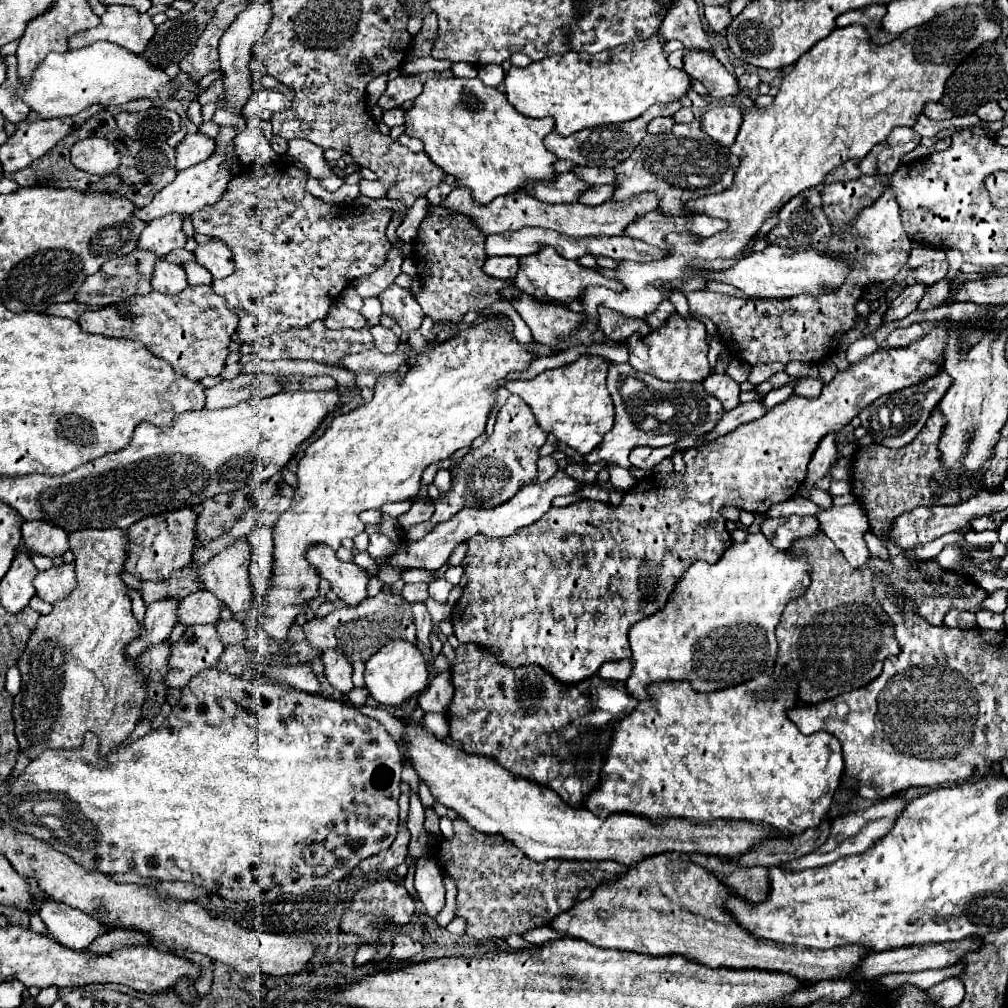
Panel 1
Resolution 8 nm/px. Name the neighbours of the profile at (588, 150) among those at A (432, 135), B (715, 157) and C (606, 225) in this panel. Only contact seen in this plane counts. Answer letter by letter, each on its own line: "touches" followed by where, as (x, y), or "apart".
A: touches (547, 147)
B: touches (631, 151)
C: apart

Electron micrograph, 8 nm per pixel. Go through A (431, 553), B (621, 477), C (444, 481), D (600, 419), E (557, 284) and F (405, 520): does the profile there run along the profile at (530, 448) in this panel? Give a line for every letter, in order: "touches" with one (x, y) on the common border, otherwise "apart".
A: touches (472, 507)
B: apart
C: touches (450, 489)
D: touches (531, 412)
E: apart
F: touches (433, 511)

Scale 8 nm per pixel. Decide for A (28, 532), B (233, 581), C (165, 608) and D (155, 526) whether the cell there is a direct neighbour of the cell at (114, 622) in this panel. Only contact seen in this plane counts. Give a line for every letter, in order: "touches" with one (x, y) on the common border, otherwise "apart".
A: touches (68, 541)
B: apart
C: touches (131, 642)
D: touches (126, 550)

